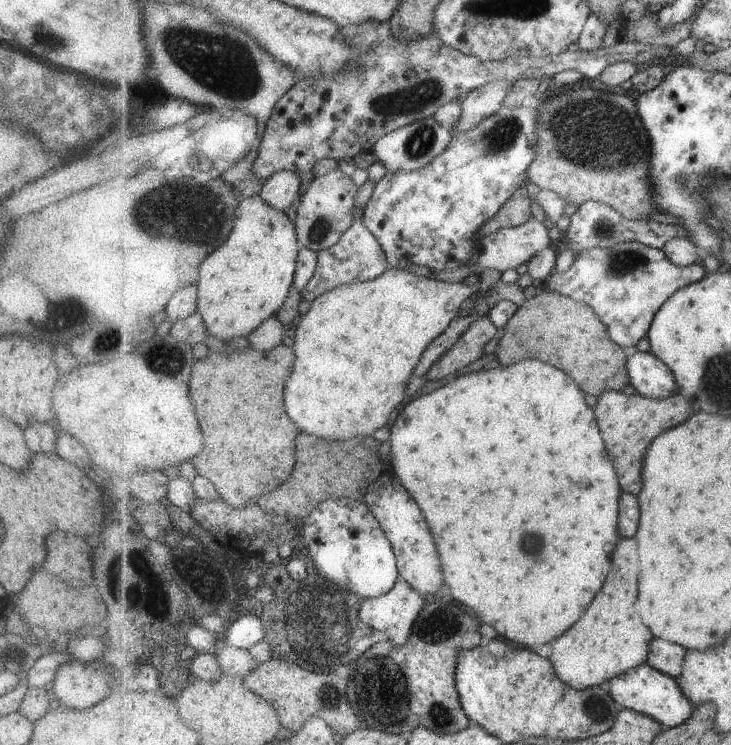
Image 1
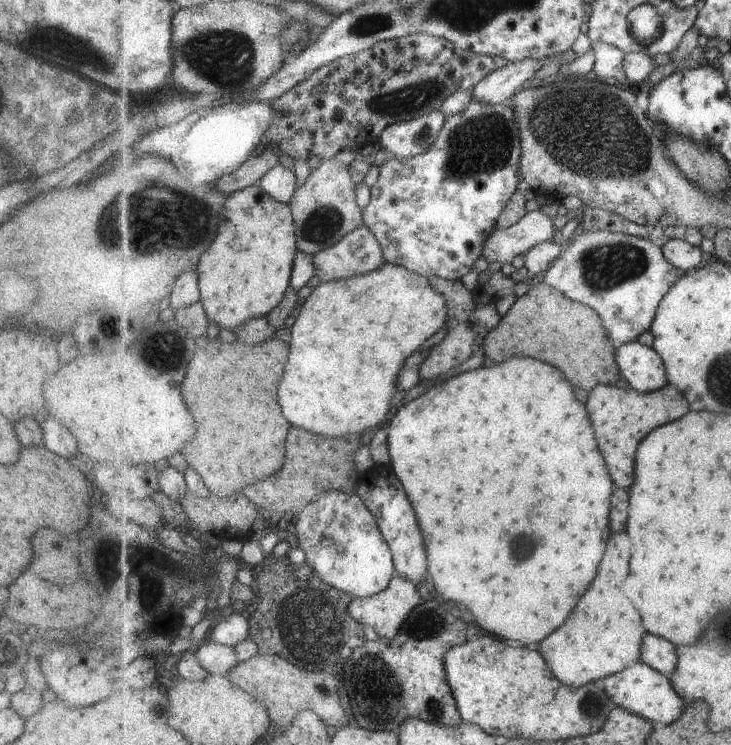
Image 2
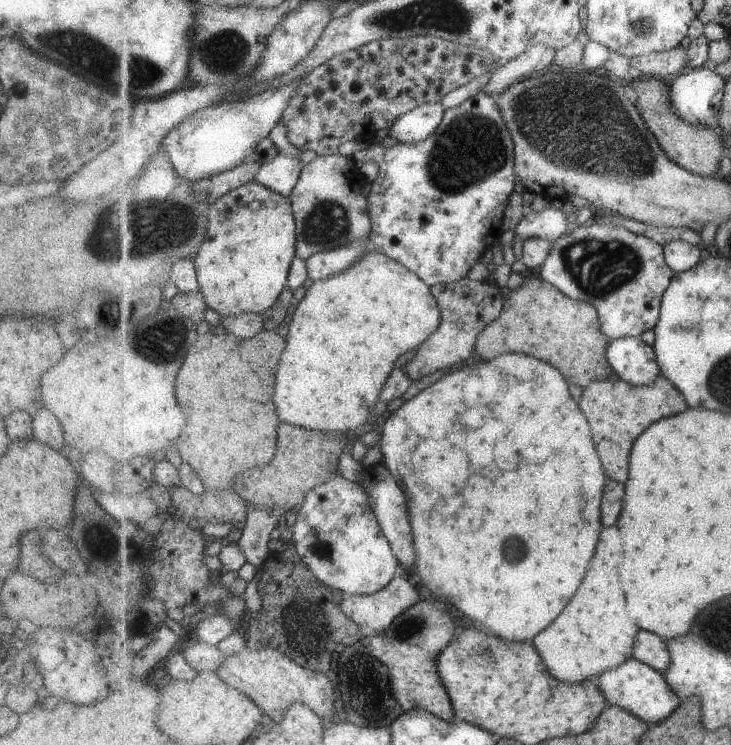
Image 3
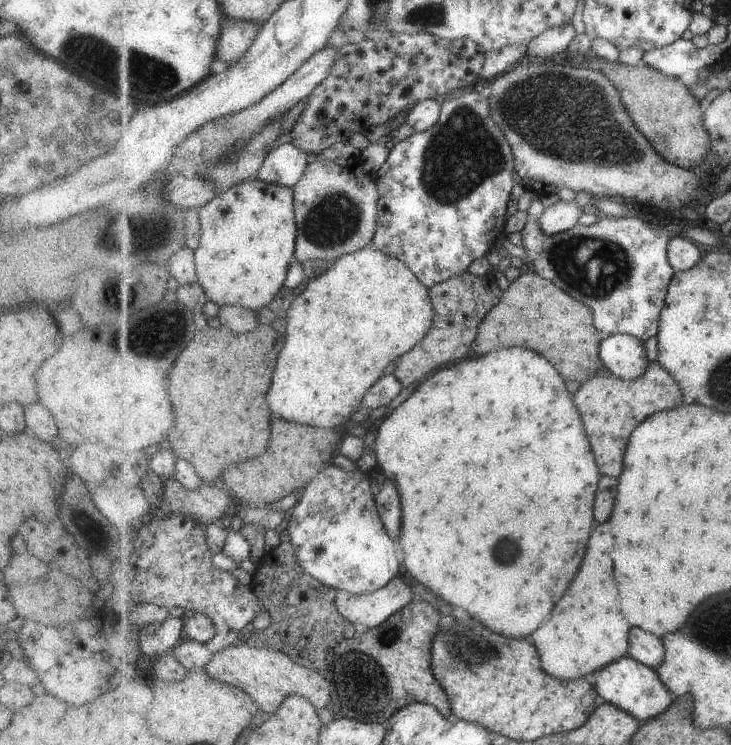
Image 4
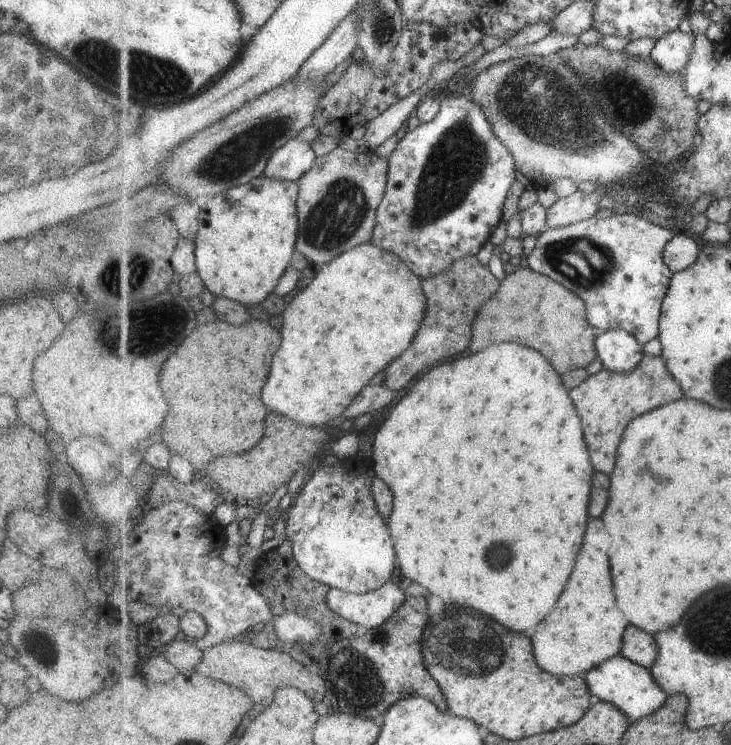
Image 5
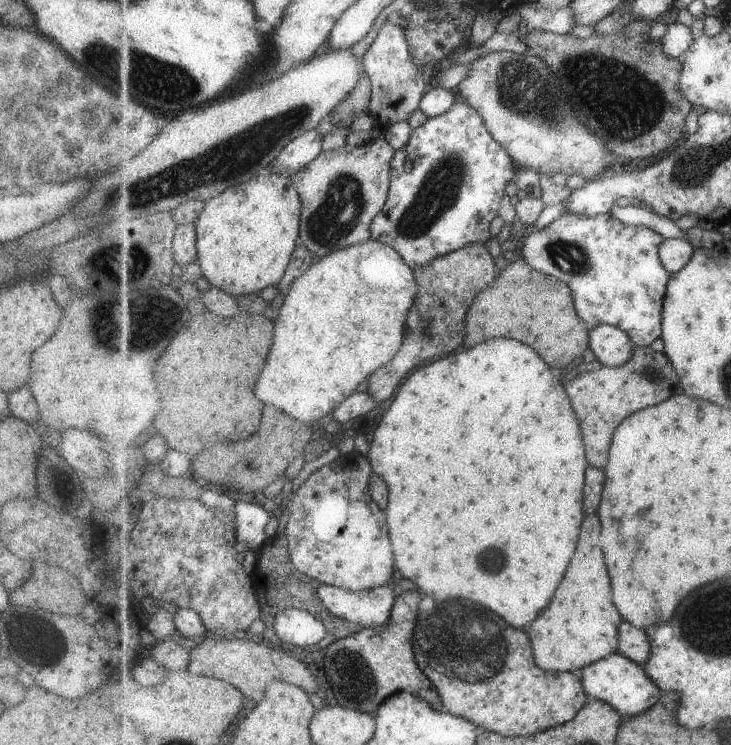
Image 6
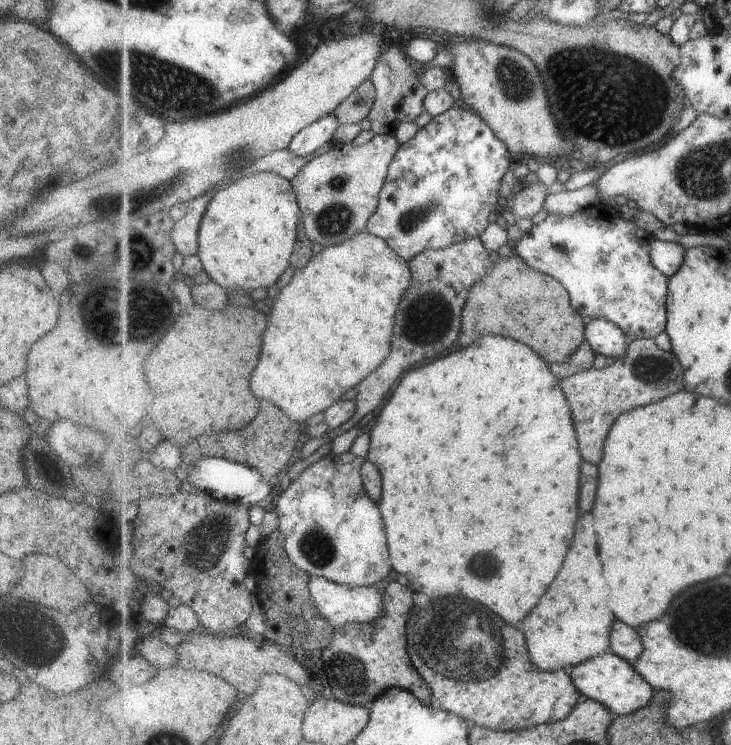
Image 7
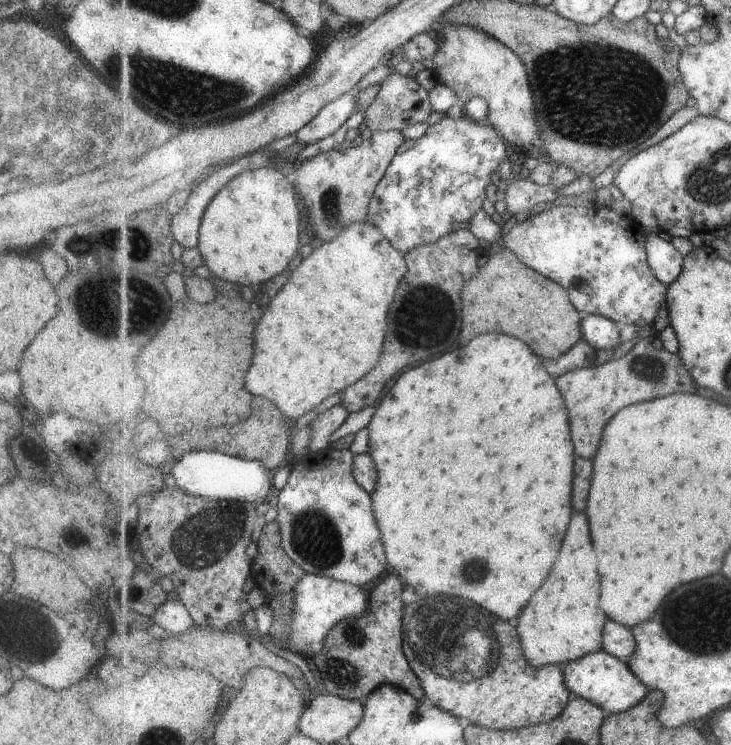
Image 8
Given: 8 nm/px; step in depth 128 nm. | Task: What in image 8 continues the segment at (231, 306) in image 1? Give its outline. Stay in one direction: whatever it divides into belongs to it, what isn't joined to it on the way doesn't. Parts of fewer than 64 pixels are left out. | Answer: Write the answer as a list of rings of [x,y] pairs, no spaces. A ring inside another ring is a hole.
[[[277,169],[246,172],[226,184],[209,203],[200,228],[198,248],[212,274],[254,288],[281,274],[301,248],[301,212],[295,195],[292,178]]]

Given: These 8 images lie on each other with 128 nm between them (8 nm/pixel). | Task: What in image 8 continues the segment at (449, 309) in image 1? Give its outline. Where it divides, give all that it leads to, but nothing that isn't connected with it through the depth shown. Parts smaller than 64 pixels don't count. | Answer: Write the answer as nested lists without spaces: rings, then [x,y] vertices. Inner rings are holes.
[[[367,221],[355,223],[349,228],[345,228],[343,232],[339,232],[339,234],[337,238],[327,241],[321,248],[317,248],[307,260],[303,260],[299,270],[287,282],[285,290],[273,300],[273,310],[267,312],[269,316],[263,316],[263,320],[259,322],[257,332],[255,332],[255,340],[257,340],[255,342],[255,362],[253,362],[253,366],[251,366],[249,374],[247,374],[247,388],[253,394],[259,394],[263,398],[269,398],[269,400],[277,402],[279,408],[293,421],[299,420],[301,416],[311,412],[315,406],[319,406],[329,396],[333,396],[337,392],[343,392],[378,365],[384,351],[387,312],[389,312],[389,306],[391,306],[395,293],[398,291],[399,283],[408,273],[406,256],[398,248],[395,248],[395,245],[392,245],[391,241],[387,240],[387,237],[375,225]]]

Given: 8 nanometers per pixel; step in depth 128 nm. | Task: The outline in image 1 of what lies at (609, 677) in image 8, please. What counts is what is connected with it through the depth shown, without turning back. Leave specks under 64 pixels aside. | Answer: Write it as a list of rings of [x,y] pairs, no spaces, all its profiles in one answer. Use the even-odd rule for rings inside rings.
[[[648,662],[616,676],[608,681],[606,686],[612,692],[614,699],[625,709],[633,709],[655,717],[665,728],[673,728],[687,722],[697,707],[675,677],[659,672]]]

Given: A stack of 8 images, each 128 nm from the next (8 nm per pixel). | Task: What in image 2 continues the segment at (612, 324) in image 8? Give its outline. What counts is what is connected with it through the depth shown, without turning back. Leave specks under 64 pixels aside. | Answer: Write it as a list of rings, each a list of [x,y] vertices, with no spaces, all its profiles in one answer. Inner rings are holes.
[[[638,341],[621,344],[616,359],[622,376],[639,392],[653,392],[669,383],[664,358],[653,347]]]

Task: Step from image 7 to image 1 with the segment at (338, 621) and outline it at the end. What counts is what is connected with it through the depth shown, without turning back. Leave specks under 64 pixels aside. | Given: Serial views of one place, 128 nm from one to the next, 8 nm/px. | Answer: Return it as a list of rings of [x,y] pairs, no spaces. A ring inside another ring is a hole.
[[[401,575],[387,594],[365,599],[359,616],[363,622],[384,632],[396,645],[403,646],[414,631],[415,621],[425,608],[427,598]]]

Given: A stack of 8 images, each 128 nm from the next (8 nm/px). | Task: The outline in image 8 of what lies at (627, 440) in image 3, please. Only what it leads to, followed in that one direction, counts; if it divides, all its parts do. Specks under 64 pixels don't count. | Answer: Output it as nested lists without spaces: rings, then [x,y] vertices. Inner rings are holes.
[[[667,303],[662,308],[662,315],[658,316],[654,326],[649,329],[650,332],[643,338],[638,338],[630,351],[621,358],[602,365],[572,370],[556,378],[568,408],[579,456],[593,458],[597,454],[603,428],[622,408],[673,393],[697,392],[698,384],[686,369],[682,358],[678,354],[667,352],[663,348],[663,342],[659,340],[659,331],[665,326],[670,326]]]

